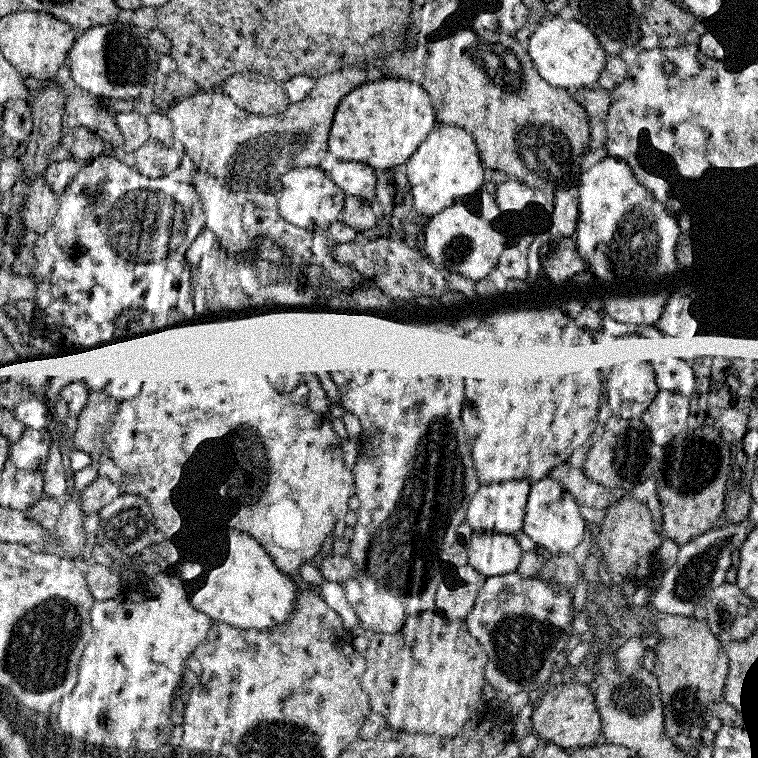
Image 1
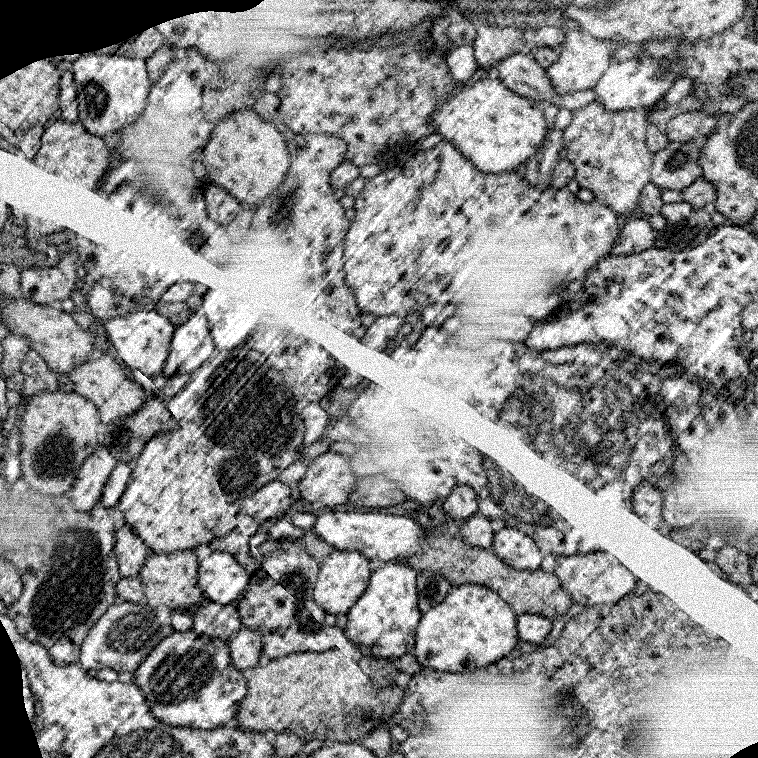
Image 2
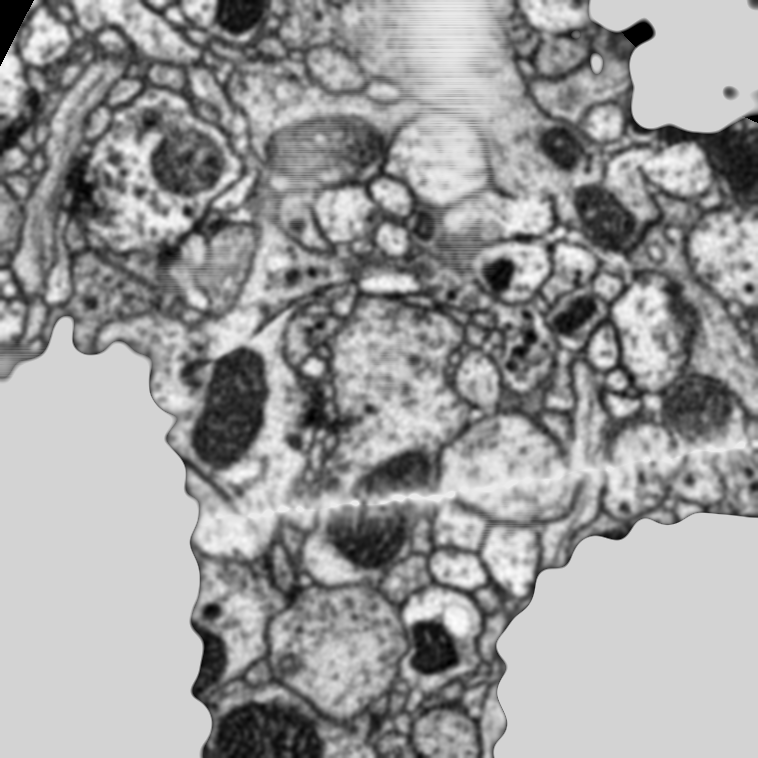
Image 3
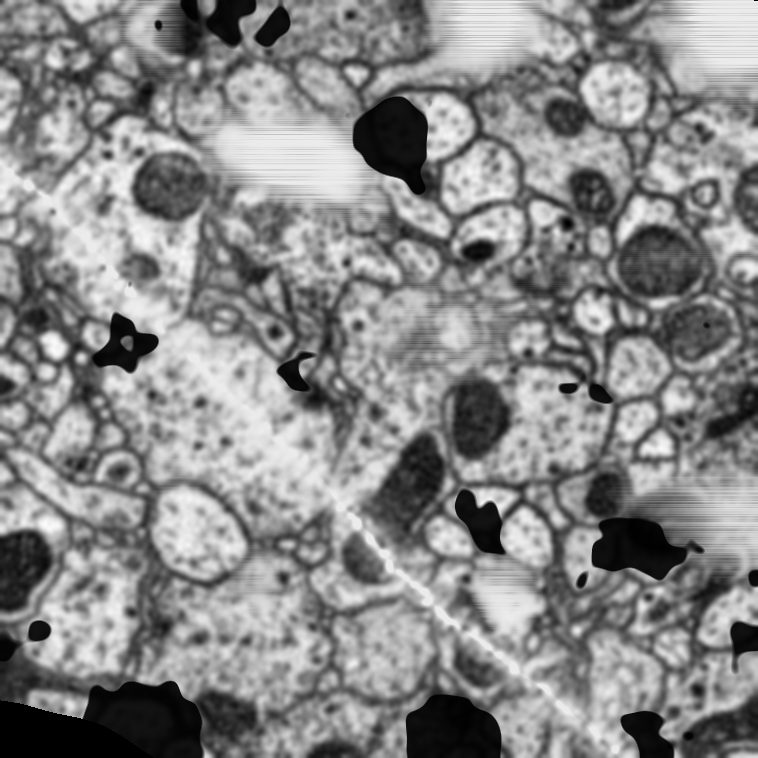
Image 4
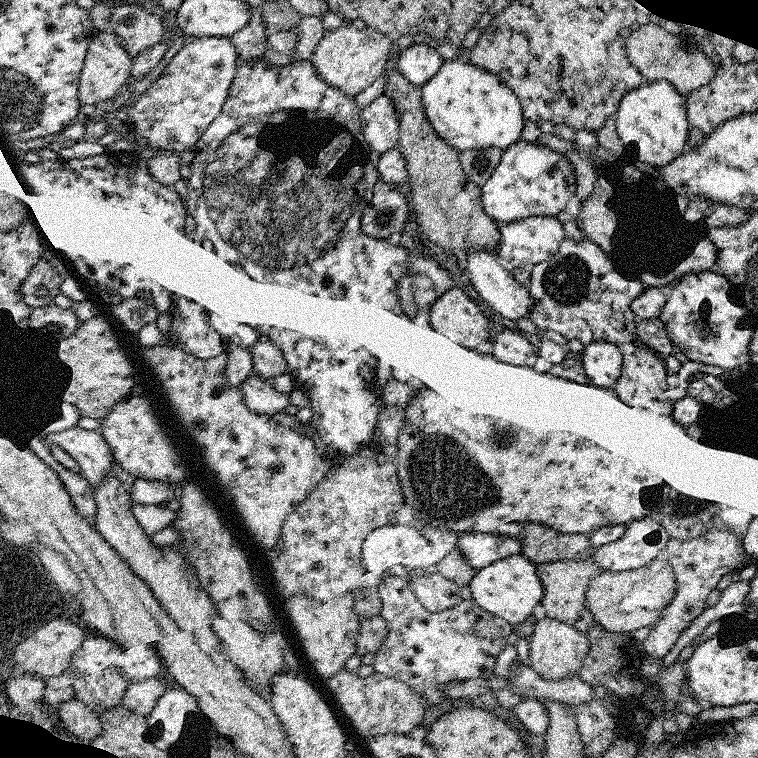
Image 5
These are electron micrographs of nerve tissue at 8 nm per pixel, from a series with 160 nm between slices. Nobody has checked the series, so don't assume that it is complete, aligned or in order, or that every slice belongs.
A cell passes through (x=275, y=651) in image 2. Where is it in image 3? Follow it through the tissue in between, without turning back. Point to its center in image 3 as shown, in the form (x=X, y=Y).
(x=575, y=267)

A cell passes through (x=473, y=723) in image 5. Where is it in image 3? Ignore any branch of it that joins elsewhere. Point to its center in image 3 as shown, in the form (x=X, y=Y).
(x=446, y=738)

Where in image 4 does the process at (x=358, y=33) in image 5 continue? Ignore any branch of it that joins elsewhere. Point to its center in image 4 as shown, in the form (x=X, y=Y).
(x=266, y=98)

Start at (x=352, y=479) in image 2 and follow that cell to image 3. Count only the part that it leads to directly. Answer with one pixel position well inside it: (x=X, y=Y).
(x=477, y=379)

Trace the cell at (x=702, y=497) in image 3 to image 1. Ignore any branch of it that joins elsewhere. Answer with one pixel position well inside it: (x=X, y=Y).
(x=683, y=319)

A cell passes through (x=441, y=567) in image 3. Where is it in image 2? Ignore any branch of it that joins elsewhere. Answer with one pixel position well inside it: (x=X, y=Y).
(x=232, y=307)

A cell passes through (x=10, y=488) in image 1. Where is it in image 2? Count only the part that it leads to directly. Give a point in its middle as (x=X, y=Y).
(x=684, y=127)

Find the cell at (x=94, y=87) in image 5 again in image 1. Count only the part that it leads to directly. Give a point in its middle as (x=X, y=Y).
(x=32, y=199)

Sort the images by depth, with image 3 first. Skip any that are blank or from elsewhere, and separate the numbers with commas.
3, 1, 4, 2, 5

